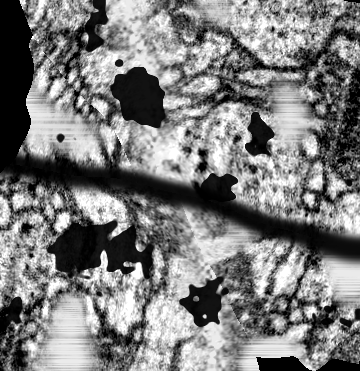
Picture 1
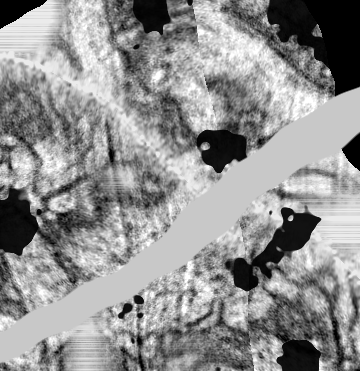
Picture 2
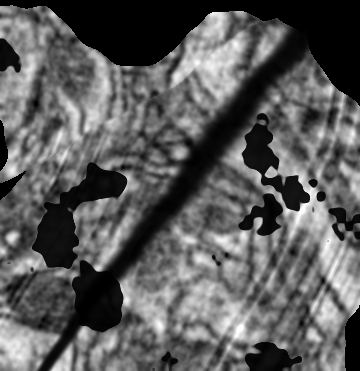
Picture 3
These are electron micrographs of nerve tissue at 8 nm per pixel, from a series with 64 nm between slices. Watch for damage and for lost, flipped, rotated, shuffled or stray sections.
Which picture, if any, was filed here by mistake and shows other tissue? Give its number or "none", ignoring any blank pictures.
none

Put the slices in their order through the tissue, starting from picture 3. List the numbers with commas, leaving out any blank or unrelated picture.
3, 2, 1

